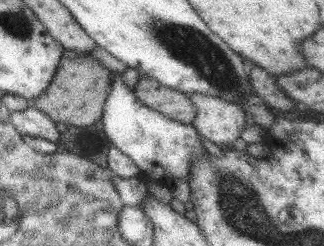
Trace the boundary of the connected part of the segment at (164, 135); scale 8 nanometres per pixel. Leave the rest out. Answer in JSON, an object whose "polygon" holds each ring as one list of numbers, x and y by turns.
{"polygon":[[112,72,100,119,107,140,135,163,144,178,157,180,167,188,170,188,174,178,187,181,190,162,206,157,199,142,199,134,191,124,171,120,141,104,134,92,121,80,121,73]]}

